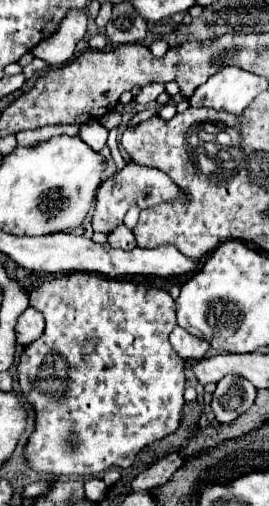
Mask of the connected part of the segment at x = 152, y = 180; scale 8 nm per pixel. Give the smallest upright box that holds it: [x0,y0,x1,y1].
[92,160,182,232]

